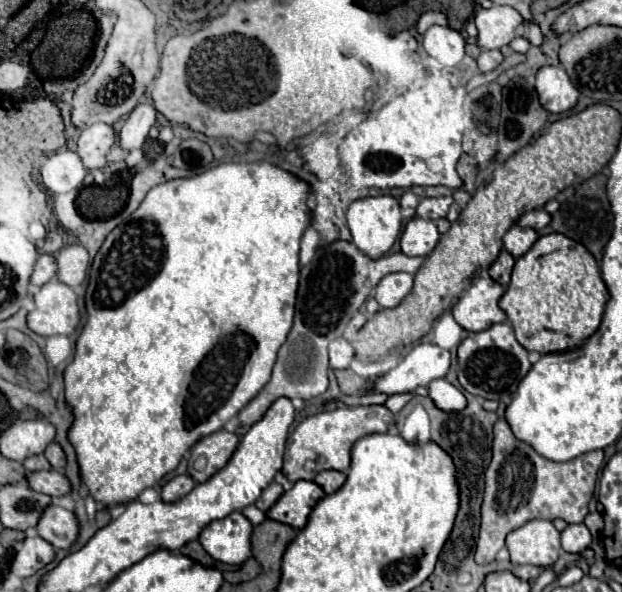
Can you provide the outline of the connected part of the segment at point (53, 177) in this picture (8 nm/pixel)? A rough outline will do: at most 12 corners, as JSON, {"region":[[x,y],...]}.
{"region":[[69,149],[53,153],[41,167],[51,193],[79,187],[85,171]]}

